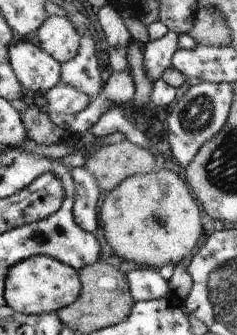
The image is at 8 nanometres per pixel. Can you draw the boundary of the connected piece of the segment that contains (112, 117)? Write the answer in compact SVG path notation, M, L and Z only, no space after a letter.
M114 107L110 109L102 117L102 120L89 132L89 137L97 138L114 132L122 132L128 141L146 150L154 151L154 149L151 148L150 139L134 127L129 114L126 113L125 107Z

